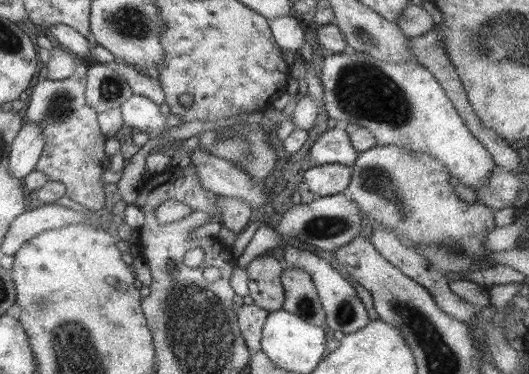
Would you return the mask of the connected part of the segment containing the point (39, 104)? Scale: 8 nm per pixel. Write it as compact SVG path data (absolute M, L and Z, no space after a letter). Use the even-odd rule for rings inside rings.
M76 76L64 80L42 80L32 87L24 109L24 121L38 124L42 132L42 151L35 167L46 179L64 184L65 196L95 211L104 209L101 176L108 170L110 157L104 154L105 135L100 131L97 113L86 105L84 87Z

